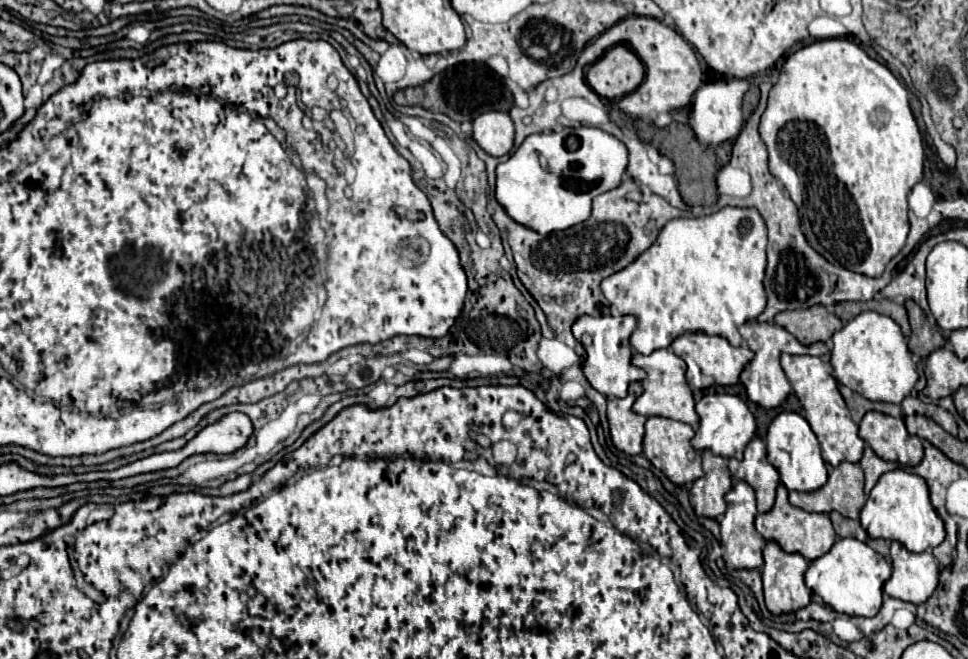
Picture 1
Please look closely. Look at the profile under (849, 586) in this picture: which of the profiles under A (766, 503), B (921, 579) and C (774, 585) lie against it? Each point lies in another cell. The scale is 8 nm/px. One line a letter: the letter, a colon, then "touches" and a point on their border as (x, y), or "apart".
A: apart
B: touches (887, 579)
C: touches (804, 580)

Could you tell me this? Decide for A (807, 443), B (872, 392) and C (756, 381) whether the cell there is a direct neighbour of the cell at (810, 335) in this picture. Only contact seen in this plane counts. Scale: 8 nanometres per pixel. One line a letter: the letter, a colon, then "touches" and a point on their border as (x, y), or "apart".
A: apart
B: touches (836, 331)
C: touches (796, 337)

